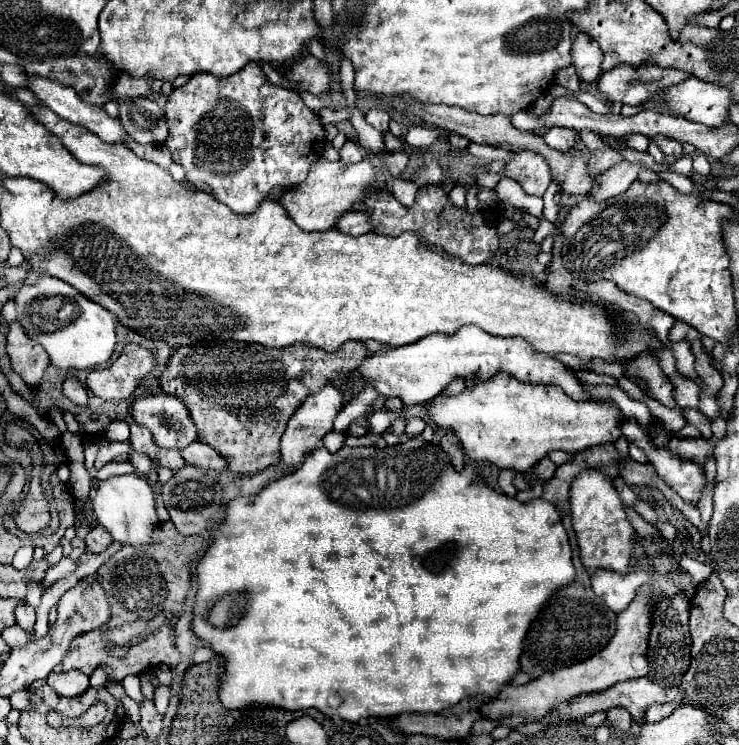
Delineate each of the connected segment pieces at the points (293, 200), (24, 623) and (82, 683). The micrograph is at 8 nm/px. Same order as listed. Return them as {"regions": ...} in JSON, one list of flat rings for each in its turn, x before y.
{"regions":[[[325,158,317,160,309,170,309,176,301,188,293,188,293,192,285,192,279,204,287,208,289,218,303,230,329,230,335,226,337,218,347,212,351,206,361,204,367,190,371,190,371,182,375,176,375,166,369,160,361,160,357,164,341,164,329,162]],[[21,604,15,608,15,616,17,616,17,626,21,626,27,632,33,632,35,626,35,610,29,604]],[[71,670,71,672,51,672,49,684,53,690,57,690,61,696,81,696,87,688,89,688,89,676,79,672,79,670]]]}

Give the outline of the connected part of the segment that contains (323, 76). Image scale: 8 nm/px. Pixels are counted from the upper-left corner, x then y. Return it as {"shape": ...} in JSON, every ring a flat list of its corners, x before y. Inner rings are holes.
{"shape":[[307,56,303,60,293,62,291,68,283,70,283,74,287,76,289,82,297,84,299,90,307,90,311,94,321,94,329,90,329,84,331,84,331,74,327,70,327,64,317,62,315,56]]}

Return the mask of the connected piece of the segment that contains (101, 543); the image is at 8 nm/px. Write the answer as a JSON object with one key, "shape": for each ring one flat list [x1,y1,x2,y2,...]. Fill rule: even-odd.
{"shape":[[97,524,97,526,87,534,85,542,87,542,87,550,91,550,91,552,103,552,103,550,113,542,113,538,109,536,109,532,105,532,105,528,101,528,101,526]]}

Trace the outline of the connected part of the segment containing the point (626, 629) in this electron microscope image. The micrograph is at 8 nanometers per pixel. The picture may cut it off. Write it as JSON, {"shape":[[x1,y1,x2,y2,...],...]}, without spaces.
{"shape":[[659,552,653,558,653,570,657,576,651,576,647,584,643,584,637,592,637,598,631,602,627,610,617,614,617,632,613,640,591,656,585,662,573,664,569,668,561,668,553,674,545,674,537,680,531,680,529,684,523,686,505,686,503,692,497,696,497,700,483,704,481,712,483,716,489,716,493,720,501,720,501,724,517,726,525,722,535,722,541,720,555,704,561,704,565,700,573,700,583,692,599,692,605,690,621,680,633,680,639,676,645,676,649,672,649,662,647,662,647,642,649,642,649,612,653,612,653,604,661,600,661,596,677,596,681,594,679,584,671,578,671,574,683,574,685,570,679,566,679,560,673,552]]}

